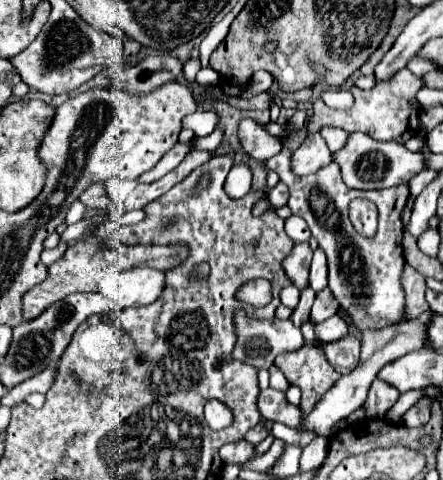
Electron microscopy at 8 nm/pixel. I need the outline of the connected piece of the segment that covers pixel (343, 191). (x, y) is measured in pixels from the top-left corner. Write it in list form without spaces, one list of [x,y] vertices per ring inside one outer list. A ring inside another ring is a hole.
[[[283,147],[283,151],[271,159],[267,159],[267,167],[277,171],[281,181],[289,187],[291,197],[289,197],[289,209],[293,211],[293,215],[299,215],[307,221],[313,237],[319,241],[319,247],[325,251],[327,255],[327,263],[329,263],[329,289],[333,291],[335,299],[339,301],[339,309],[343,311],[345,317],[349,317],[351,327],[357,329],[357,333],[363,331],[379,331],[391,325],[399,325],[405,321],[405,289],[401,283],[401,275],[403,275],[403,249],[401,249],[401,237],[403,237],[403,223],[401,223],[401,211],[407,203],[407,185],[395,185],[389,189],[377,189],[377,191],[357,191],[357,189],[349,189],[339,173],[339,165],[337,163],[329,163],[327,167],[319,169],[313,175],[305,175],[305,177],[297,177],[293,175],[291,167],[291,151],[287,147]],[[355,197],[365,197],[369,201],[373,201],[379,209],[379,227],[377,233],[373,237],[365,237],[359,235],[353,227],[353,223],[349,221],[349,203]]]

